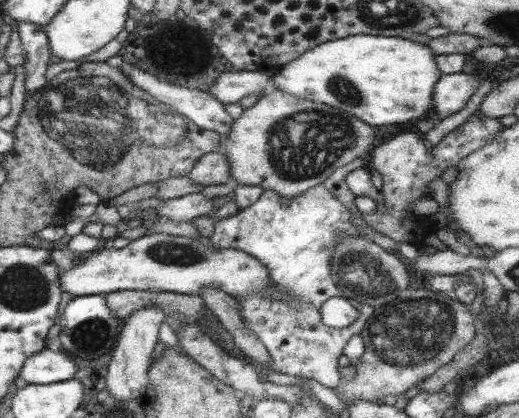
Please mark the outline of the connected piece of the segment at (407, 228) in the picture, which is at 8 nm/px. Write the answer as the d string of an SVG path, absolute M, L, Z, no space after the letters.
M475 111L466 123L445 135L441 142L432 148L431 153L427 151L420 134L409 132L399 133L389 141L375 146L368 155L370 163L367 169L381 175L382 184L379 192L382 195L385 213L375 211L369 215L361 214L364 224L375 229L380 235L389 237L395 243L407 242L410 245L421 246L422 238L435 231L431 231L429 217L425 218L414 213L412 201L421 197L431 197L430 182L432 180L441 178L445 170L457 166L467 155L490 143L491 139L497 138L502 131L503 127L499 119L481 116Z

